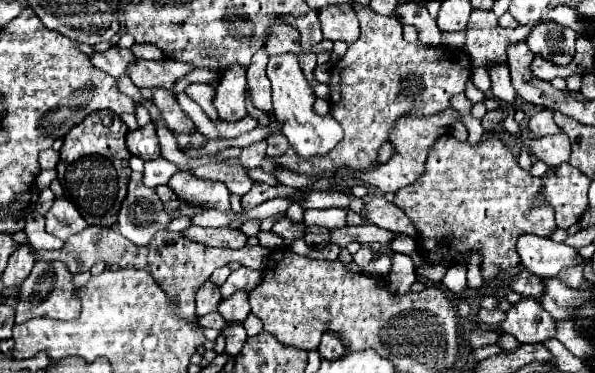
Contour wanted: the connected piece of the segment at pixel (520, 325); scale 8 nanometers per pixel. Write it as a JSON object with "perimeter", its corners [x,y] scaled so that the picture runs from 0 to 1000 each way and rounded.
{"perimeter":[[[886,796],[852,834],[852,855],[842,877],[872,920],[916,920],[933,903],[936,882],[929,850],[903,807]]]}

